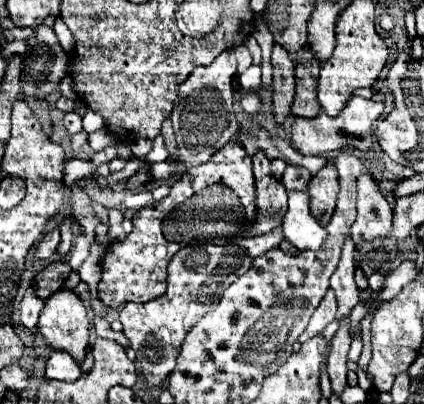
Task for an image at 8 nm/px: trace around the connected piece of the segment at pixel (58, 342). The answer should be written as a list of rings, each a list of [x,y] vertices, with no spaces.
[[[62,288],[56,294],[52,294],[52,298],[46,298],[46,304],[44,304],[44,310],[40,314],[40,320],[38,320],[36,328],[48,340],[50,348],[66,350],[68,354],[74,356],[74,360],[82,362],[86,346],[88,346],[88,326],[90,326],[88,312],[86,312],[82,300],[72,290]]]

